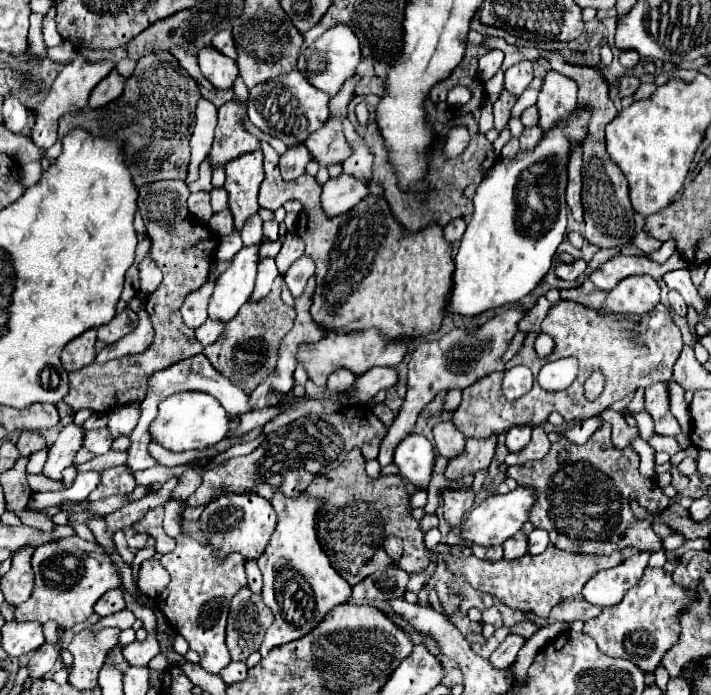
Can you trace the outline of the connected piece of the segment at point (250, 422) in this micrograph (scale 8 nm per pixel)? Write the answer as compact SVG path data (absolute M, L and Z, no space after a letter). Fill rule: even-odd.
M279 406L277 408L261 408L261 410L253 410L249 414L243 414L239 418L239 426L235 428L235 432L229 438L243 438L247 432L265 426L265 422L269 422L271 418L275 418L279 414Z

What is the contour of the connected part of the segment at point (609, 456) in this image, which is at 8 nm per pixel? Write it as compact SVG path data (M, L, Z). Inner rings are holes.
M603 422L587 444L575 446L569 442L557 442L551 446L543 460L527 462L523 466L511 466L509 476L519 486L535 490L535 502L529 512L529 522L535 528L549 532L549 540L555 548L571 554L595 554L609 556L625 546L635 546L639 551L652 553L660 550L662 540L653 530L651 518L637 520L629 506L629 494L637 492L639 504L651 514L659 514L669 506L669 498L647 476L639 472L639 454L633 448L617 450L611 444L611 426ZM567 450L569 458L559 462L559 452Z

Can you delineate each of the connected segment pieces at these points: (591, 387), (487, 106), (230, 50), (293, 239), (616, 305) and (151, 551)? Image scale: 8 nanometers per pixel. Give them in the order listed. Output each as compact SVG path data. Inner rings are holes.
M601 374L601 376L593 376L593 378L597 378L597 380L595 380L597 384L587 384L587 382L585 382L585 398L587 398L587 400L595 400L595 398L603 392L603 384L605 384L603 374Z
M486 102L483 104L481 109L481 116L479 120L479 130L481 133L486 133L492 128L494 128L494 118L493 118L493 103Z
M223 30L223 32L215 34L211 46L215 50L219 50L221 54L225 54L225 56L229 56L229 58L235 60L235 44L233 44L233 38L231 38L231 30Z
M287 232L283 238L283 246L279 254L275 256L275 262L279 273L284 274L293 262L303 256L303 240L295 232Z
M649 276L621 280L599 306L599 314L647 314L659 304L659 284Z
M155 546L141 549L136 553L134 560L132 562L132 565L131 565L133 576L136 582L138 579L138 571L139 571L139 568L142 562L152 558L155 554L156 554Z

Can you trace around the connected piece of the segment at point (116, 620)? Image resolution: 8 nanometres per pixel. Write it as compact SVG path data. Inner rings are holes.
M121 610L121 612L115 612L115 616L107 616L107 618L101 618L97 624L91 626L91 630L99 630L99 628L105 628L105 626L115 626L119 630L125 630L125 628L131 628L135 622L135 616L133 612L129 610Z

